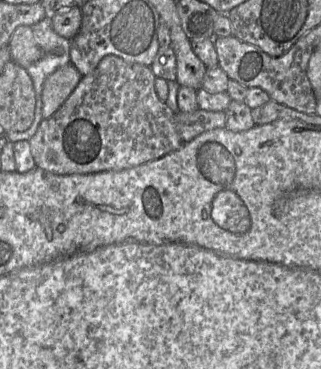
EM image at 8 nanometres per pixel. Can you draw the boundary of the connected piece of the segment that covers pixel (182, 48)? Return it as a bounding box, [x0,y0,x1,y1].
[171,25,206,90]

